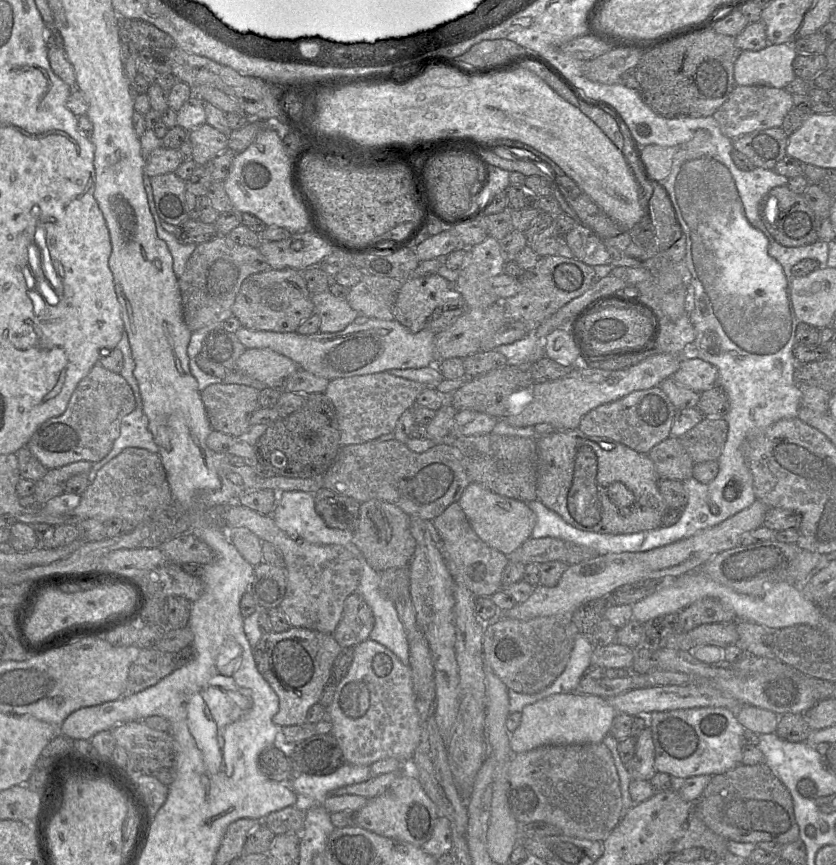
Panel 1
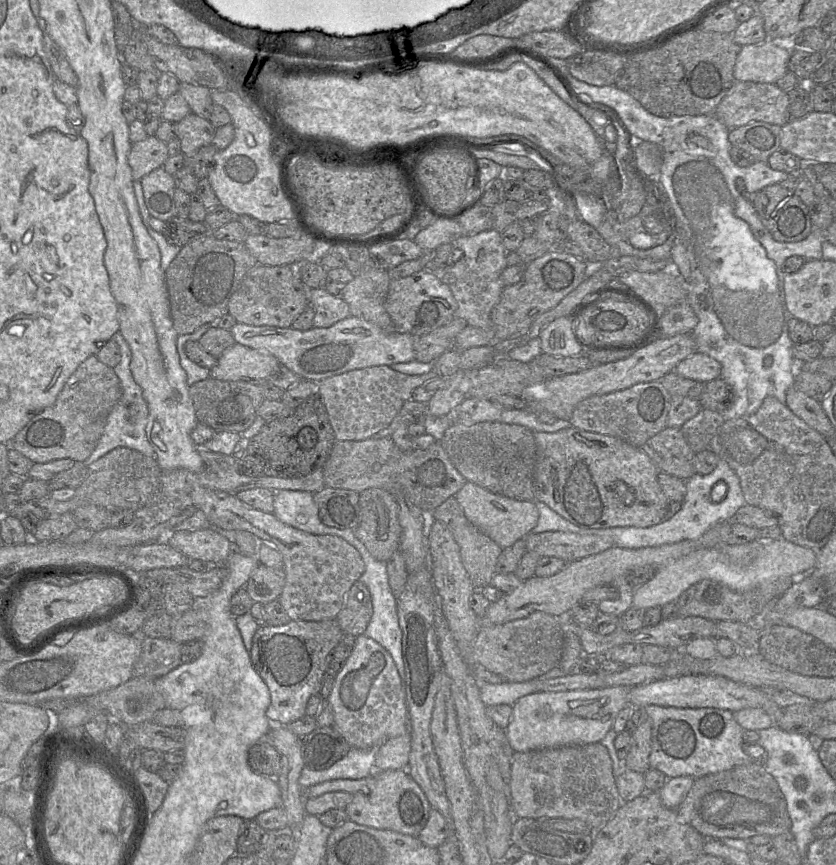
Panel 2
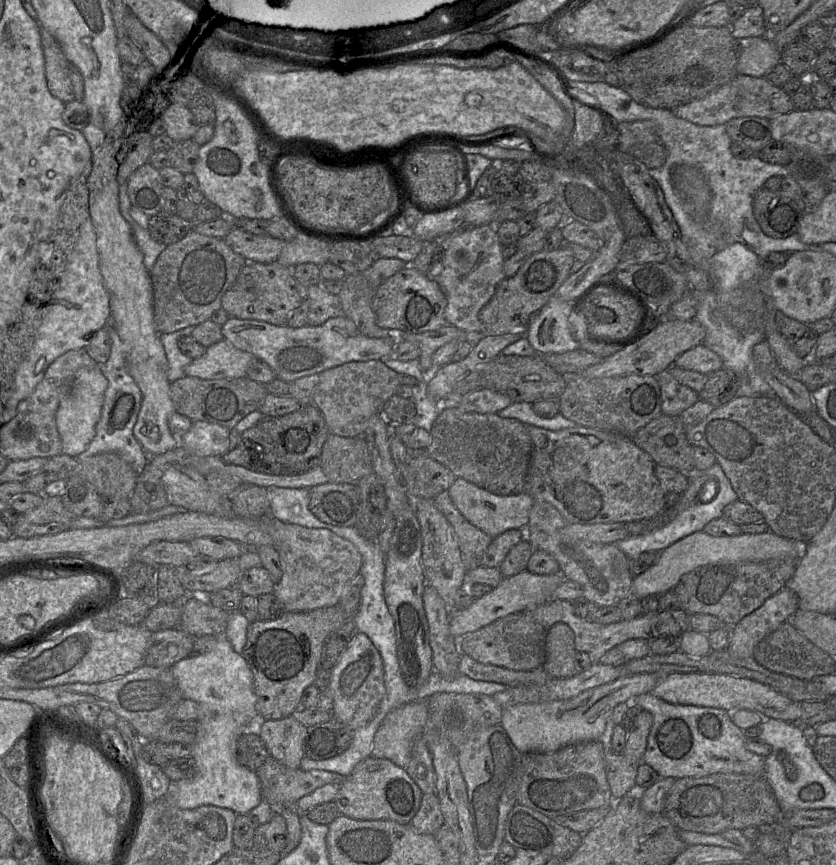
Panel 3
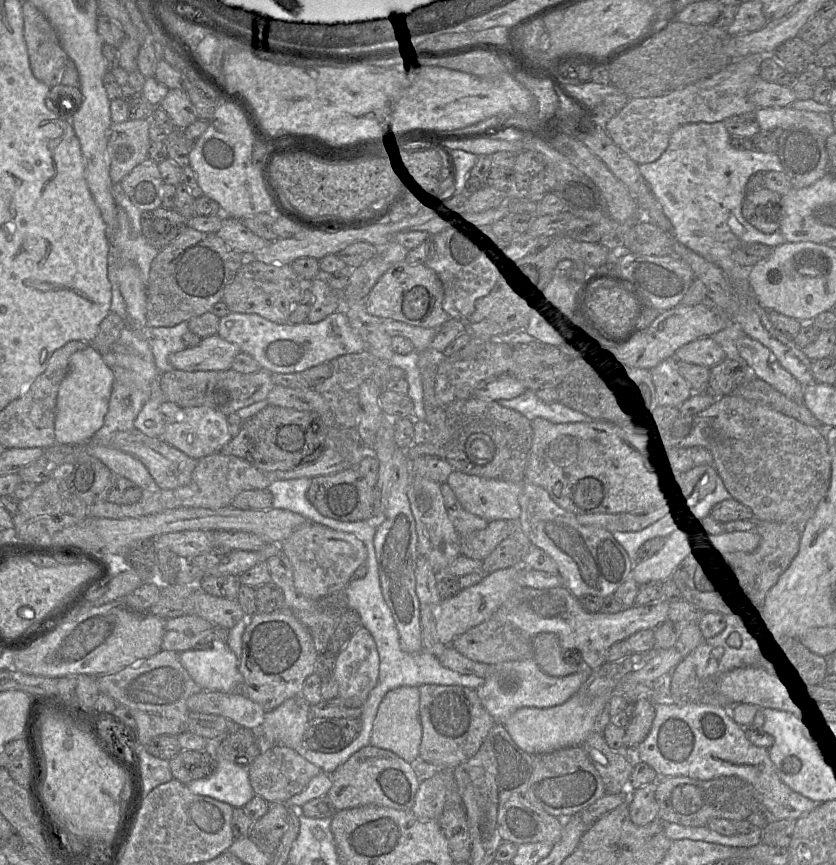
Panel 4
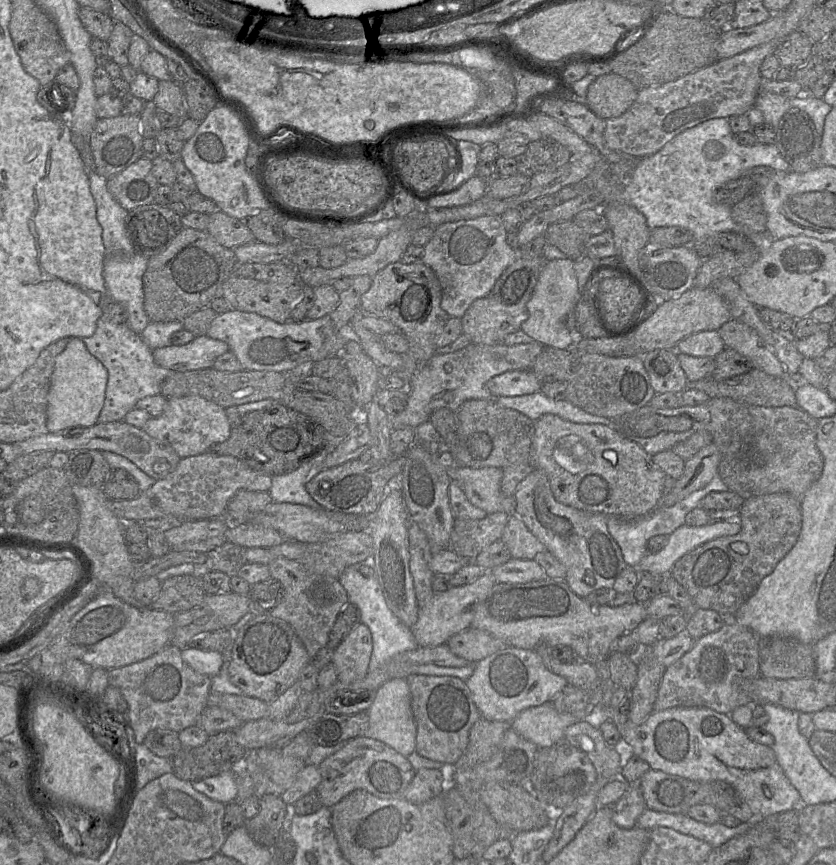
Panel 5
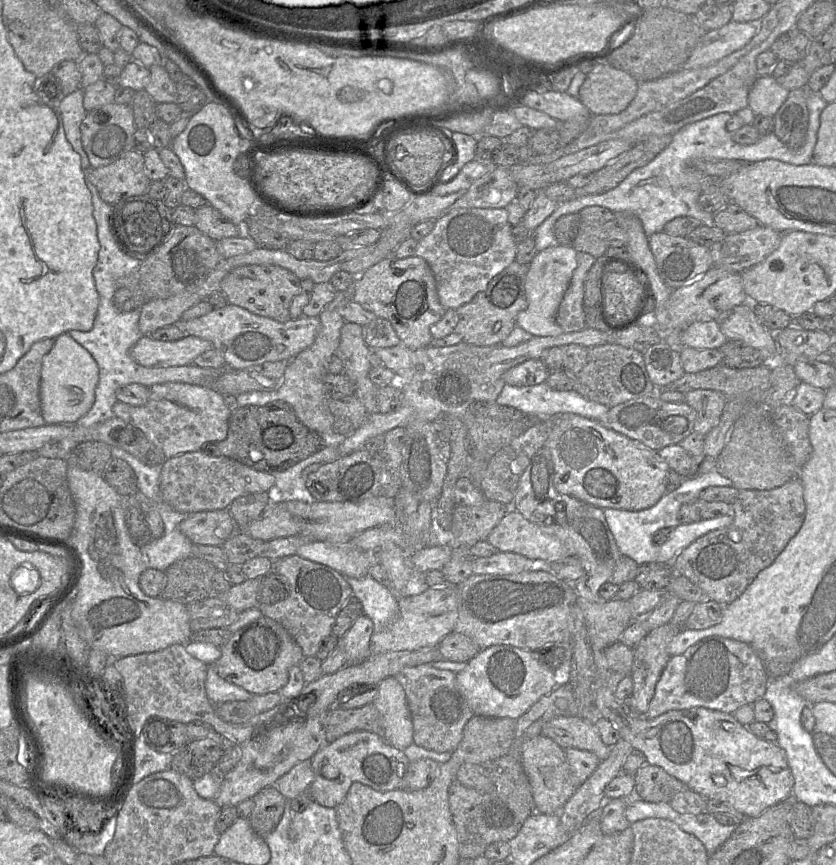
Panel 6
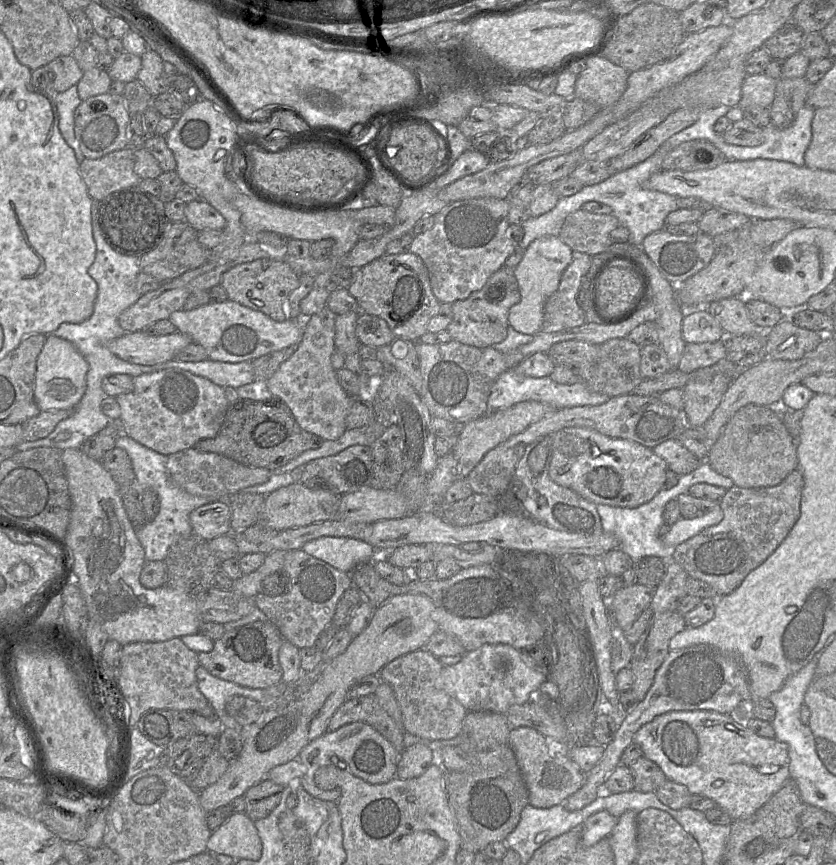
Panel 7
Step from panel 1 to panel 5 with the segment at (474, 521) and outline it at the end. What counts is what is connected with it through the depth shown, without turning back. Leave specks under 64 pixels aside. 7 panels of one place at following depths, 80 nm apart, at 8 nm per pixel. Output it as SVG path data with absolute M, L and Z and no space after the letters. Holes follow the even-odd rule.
M454 464L453 468L447 470L447 474L451 481L461 487L469 502L486 514L514 513L514 495L507 497L501 492L502 469L495 467L475 469L458 467Z

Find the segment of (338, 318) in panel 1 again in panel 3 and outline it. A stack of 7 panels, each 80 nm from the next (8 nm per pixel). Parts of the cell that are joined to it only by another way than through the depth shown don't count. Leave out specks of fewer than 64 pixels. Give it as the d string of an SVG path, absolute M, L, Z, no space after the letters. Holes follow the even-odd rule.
M321 283L308 286L306 298L310 304L307 316L307 325L309 326L318 326L330 318L342 315L338 295L327 292Z

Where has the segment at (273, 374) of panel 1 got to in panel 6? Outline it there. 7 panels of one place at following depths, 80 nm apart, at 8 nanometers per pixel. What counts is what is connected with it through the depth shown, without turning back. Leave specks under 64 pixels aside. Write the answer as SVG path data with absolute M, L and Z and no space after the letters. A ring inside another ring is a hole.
M143 335L131 348L130 356L140 365L146 367L170 367L193 364L194 359L207 350L213 349L213 344L196 336L186 335L176 341L161 341Z

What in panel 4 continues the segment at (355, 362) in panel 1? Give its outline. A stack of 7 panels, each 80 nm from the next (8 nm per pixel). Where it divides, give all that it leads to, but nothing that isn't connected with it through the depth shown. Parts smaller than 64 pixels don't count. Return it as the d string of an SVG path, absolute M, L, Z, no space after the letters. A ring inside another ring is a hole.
M342 311L328 315L317 323L277 324L257 314L230 312L220 319L218 335L236 344L240 353L247 353L271 374L301 373L333 359L366 351L366 344L348 324Z

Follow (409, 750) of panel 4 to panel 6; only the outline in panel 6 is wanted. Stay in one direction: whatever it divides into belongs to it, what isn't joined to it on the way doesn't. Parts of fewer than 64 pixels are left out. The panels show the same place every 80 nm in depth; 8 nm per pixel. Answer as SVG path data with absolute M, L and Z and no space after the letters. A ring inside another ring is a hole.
M394 678L383 679L373 701L382 719L382 737L393 747L404 751L413 743L413 724L401 684Z

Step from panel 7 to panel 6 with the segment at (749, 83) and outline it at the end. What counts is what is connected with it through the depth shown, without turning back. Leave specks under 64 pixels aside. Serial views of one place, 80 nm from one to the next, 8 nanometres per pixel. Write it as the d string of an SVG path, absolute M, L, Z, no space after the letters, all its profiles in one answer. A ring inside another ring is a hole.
M758 76L749 92L748 107L755 115L773 118L788 94L789 90L782 87L772 76Z

